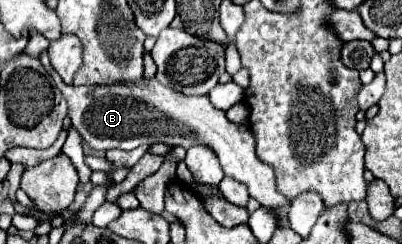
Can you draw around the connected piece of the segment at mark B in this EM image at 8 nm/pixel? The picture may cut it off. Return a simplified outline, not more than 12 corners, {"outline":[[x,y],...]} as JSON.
{"outline":[[156,78],[60,86],[94,150],[212,148],[290,228],[290,200],[248,124]]}

